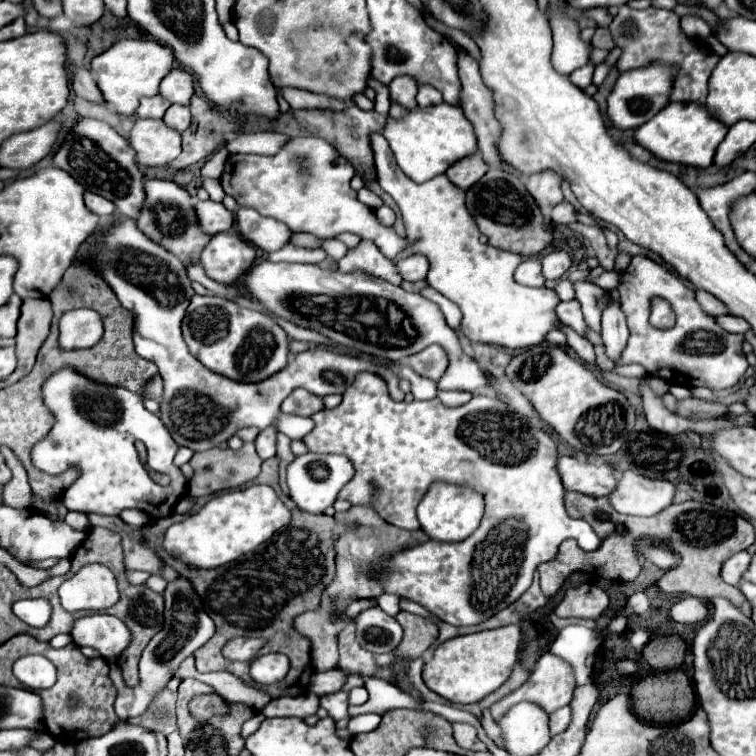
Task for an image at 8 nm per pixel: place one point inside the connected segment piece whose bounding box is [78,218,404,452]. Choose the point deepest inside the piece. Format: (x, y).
(202, 409)

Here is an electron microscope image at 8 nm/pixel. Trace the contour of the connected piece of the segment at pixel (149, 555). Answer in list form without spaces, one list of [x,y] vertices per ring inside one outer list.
[[[88,514],[92,526],[102,526],[114,530],[122,536],[124,546],[124,562],[128,570],[146,570],[150,574],[161,574],[167,581],[175,580],[178,573],[170,566],[164,564],[154,550],[148,550],[144,542],[142,528],[126,524],[120,516],[102,516],[102,514]]]

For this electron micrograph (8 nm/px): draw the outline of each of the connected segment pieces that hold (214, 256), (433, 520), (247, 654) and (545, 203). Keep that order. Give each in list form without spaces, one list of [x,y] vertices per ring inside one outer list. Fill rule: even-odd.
[[[220,232],[210,238],[200,254],[200,264],[212,280],[234,284],[252,266],[254,258],[256,250],[246,240],[232,232]]]
[[[448,482],[432,484],[418,506],[418,520],[422,524],[422,530],[432,540],[442,540],[442,542],[466,540],[480,526],[482,516],[484,516],[482,494],[478,494],[476,490],[472,490],[468,486],[456,486],[456,484],[448,484]]]
[[[236,636],[230,638],[224,648],[222,654],[228,660],[252,660],[256,658],[256,652],[266,644],[266,638],[248,638],[248,636]]]
[[[538,172],[534,176],[530,176],[526,180],[528,192],[532,194],[532,198],[536,198],[540,210],[548,210],[554,208],[556,204],[560,204],[564,200],[562,190],[560,190],[560,176],[554,172]]]

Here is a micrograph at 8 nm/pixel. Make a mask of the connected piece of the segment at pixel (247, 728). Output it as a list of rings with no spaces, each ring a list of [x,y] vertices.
[[[256,712],[256,714],[254,714],[254,716],[252,716],[244,726],[242,726],[242,736],[244,736],[244,738],[248,738],[252,732],[256,732],[256,730],[258,730],[258,726],[264,722],[264,718],[266,718],[264,714]]]

